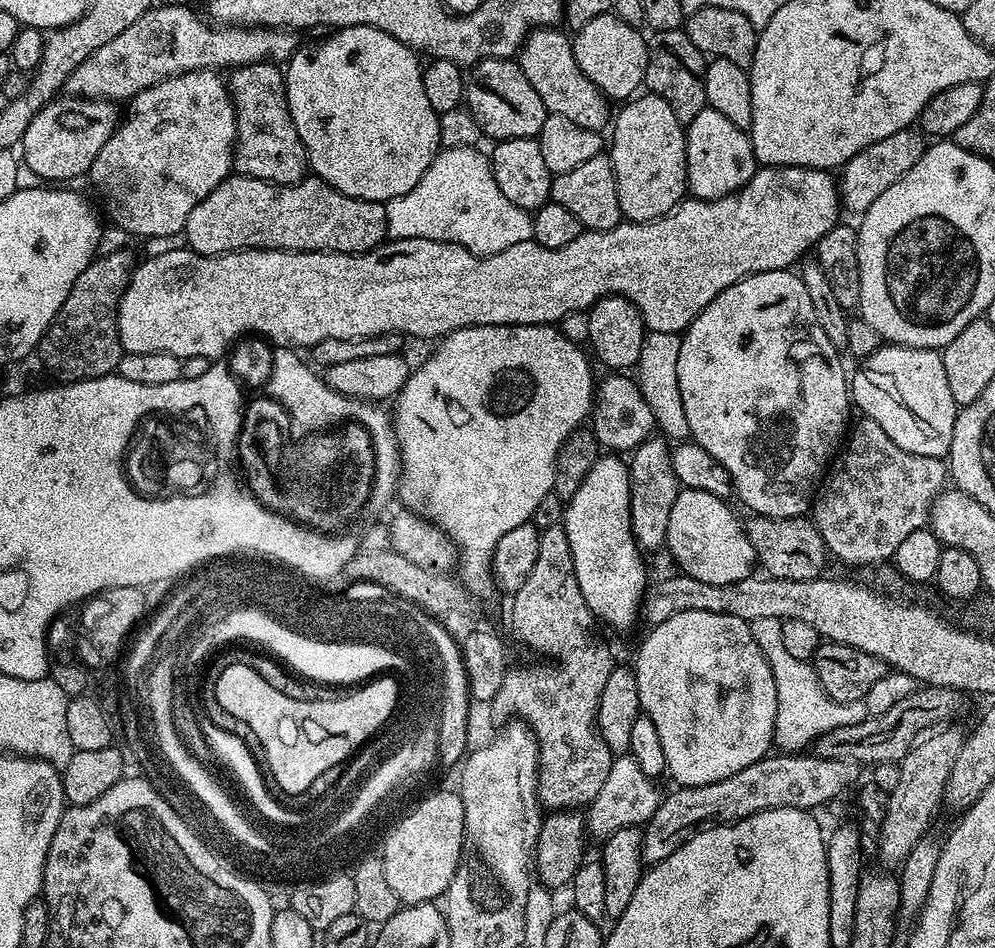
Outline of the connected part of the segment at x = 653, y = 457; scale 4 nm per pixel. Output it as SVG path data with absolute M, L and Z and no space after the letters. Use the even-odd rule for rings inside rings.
M653 434L630 453L627 461L630 478L630 526L634 530L636 545L645 553L665 547L670 526L670 509L682 487L676 479L674 466L671 465L671 456L669 441L663 435Z

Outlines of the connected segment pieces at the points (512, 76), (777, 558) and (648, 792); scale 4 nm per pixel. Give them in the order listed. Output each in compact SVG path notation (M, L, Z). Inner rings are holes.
M512 58L482 60L471 65L466 76L466 107L474 122L478 122L481 133L487 139L489 136L492 142L527 136L539 137L542 122L546 122L550 114L542 98L538 98L534 86L526 82L526 74L522 74L519 63Z
M758 515L748 519L752 520L743 521L744 533L746 538L750 538L750 546L754 546L759 567L764 567L769 577L778 580L819 580L825 575L824 563L830 560L830 553L811 519L804 516L774 518Z
M620 754L609 763L606 783L598 790L598 798L586 808L586 832L589 837L597 836L603 842L614 830L623 828L640 828L647 824L654 810L658 810L662 792L656 789L657 781L651 776L642 774L638 762L631 754Z

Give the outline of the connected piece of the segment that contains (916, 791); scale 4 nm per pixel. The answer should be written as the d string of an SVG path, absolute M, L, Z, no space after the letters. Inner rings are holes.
M944 726L931 734L925 735L898 761L900 766L898 786L894 786L894 790L888 793L889 806L886 808L885 820L878 825L878 831L880 831L880 860L885 864L881 864L885 869L899 869L904 859L910 854L910 850L914 850L914 846L918 846L918 842L925 839L927 832L924 831L931 826L936 811L942 808L946 782L950 778L950 770L954 770L954 762L957 761L958 754L962 751L966 737L965 729L952 727L954 726Z

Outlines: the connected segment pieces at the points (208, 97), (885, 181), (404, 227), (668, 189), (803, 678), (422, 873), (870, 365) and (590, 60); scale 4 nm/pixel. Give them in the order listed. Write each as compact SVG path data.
M203 68L197 72L183 72L177 76L168 76L164 80L158 81L154 86L139 92L137 96L132 97L127 105L128 117L121 119L116 125L114 134L98 150L98 158L94 158L92 170L90 173L90 184L100 191L100 196L104 199L104 208L108 211L108 216L113 225L120 227L129 233L132 238L138 236L180 236L186 226L186 218L190 218L190 210L210 194L217 186L227 178L234 168L234 153L236 150L236 108L232 104L232 93L229 85L226 83L219 71Z
M907 128L898 130L898 134L890 134L890 138L882 138L882 142L874 142L874 146L866 146L854 158L850 158L844 165L838 176L838 187L840 198L845 209L848 208L855 214L863 214L865 210L872 205L874 198L882 194L882 190L890 190L918 158L922 158L926 147L926 140L919 131Z
M479 147L441 148L414 190L384 204L388 236L461 244L476 256L493 256L506 246L531 240L532 216L498 190L491 159L480 151Z
M640 94L629 99L621 108L624 109L617 116L615 113L610 128L610 155L618 186L620 214L628 222L657 220L672 211L686 196L686 128L678 122L678 118L674 118L674 110L666 106L661 96Z
M758 618L751 621L752 633L762 654L770 662L774 686L778 690L778 714L774 718L772 735L775 747L784 754L800 754L828 731L861 723L869 714L863 700L834 702L834 698L830 698L826 690L822 690L811 663L793 658L786 651L786 645L782 642L781 623L778 618Z
M442 790L437 800L428 800L428 804L420 808L417 816L412 816L412 820L406 820L404 824L400 824L400 832L396 832L392 840L388 840L387 879L390 881L390 890L394 890L394 894L404 906L439 901L447 893L456 868L460 865L460 853L463 851L464 807L462 798L455 791Z
M885 343L859 361L857 368L860 369L850 376L851 403L855 407L857 404L867 419L878 422L890 442L910 454L947 457L958 406L954 394L950 394L950 382L946 382L943 355L937 349Z
M609 14L593 18L571 37L574 58L582 74L586 74L609 101L624 102L641 91L648 61L648 40L644 34L641 29L622 22L615 14Z

